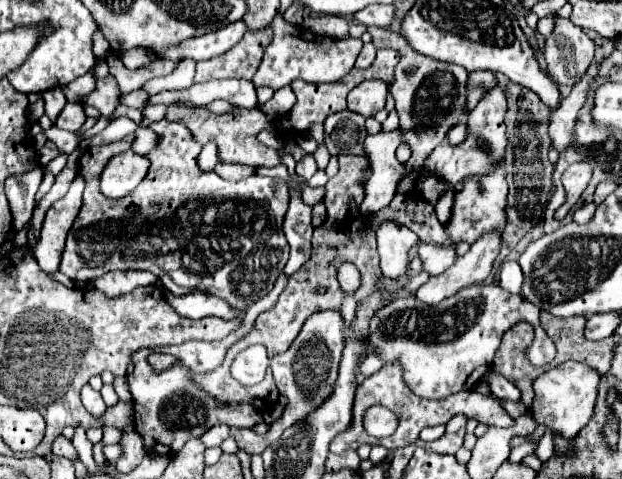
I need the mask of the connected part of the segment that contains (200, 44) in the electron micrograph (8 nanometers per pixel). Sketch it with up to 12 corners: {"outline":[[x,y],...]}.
{"outline":[[243,20],[189,38],[161,58],[209,60],[231,50],[247,32]]}

